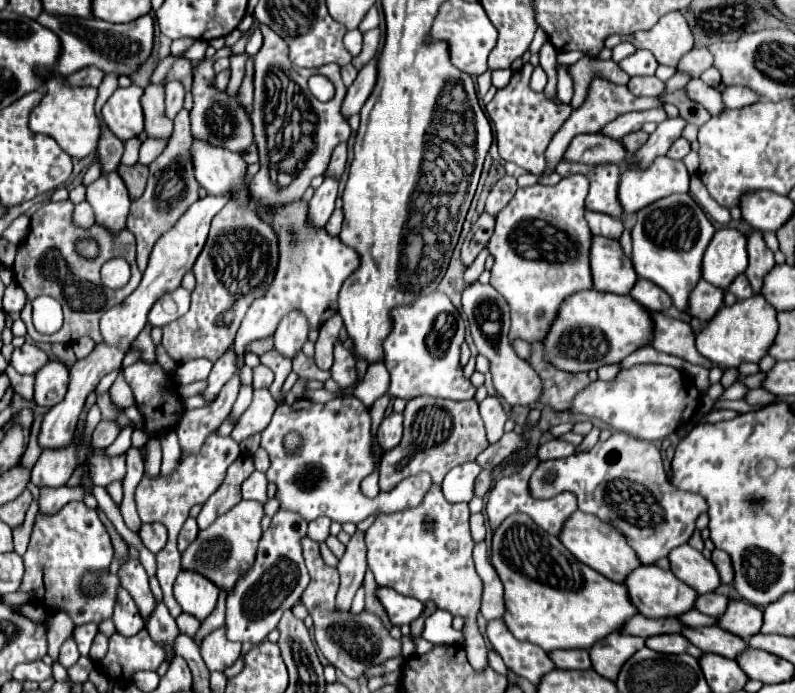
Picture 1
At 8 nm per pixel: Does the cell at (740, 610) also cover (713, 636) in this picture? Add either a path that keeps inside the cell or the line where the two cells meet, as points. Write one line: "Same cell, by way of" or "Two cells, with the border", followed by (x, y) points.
Two cells, with the border (716, 624), (724, 629), (724, 631), (729, 631), (748, 642)

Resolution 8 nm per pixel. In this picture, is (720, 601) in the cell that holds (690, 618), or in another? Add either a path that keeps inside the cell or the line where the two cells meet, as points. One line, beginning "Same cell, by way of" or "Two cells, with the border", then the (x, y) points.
Two cells, with the border (693, 608), (696, 611), (703, 613), (704, 615), (715, 618)

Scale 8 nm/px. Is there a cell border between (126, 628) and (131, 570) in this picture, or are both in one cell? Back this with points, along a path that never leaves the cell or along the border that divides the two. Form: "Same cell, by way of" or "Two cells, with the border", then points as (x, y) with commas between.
Two cells, with the border (121, 586), (132, 596), (140, 610), (140, 615), (146, 621)

